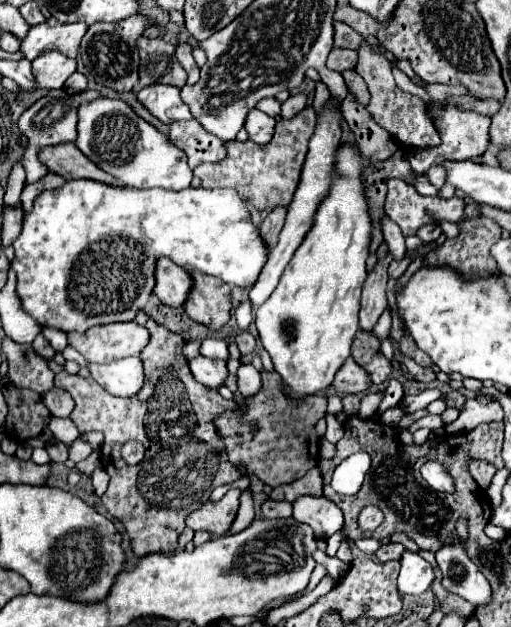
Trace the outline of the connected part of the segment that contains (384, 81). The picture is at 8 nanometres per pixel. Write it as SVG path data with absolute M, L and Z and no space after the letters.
M363 44L357 50L357 54L359 54L359 60L357 60L355 72L359 76L363 76L363 80L369 86L371 100L365 108L371 114L371 118L381 128L385 128L399 144L403 144L407 148L439 146L441 138L439 138L439 132L435 130L435 124L433 124L433 118L431 118L431 112L429 112L427 104L421 98L417 98L413 94L407 94L407 92L403 92L395 86L395 80L393 80L393 74L391 74L391 62L383 54L373 52L369 44Z

